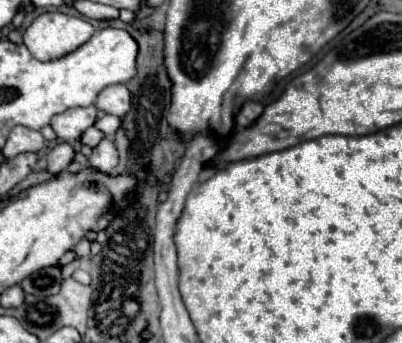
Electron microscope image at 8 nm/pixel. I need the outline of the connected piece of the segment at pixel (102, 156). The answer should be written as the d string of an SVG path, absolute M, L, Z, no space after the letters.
M103 138L89 156L89 164L101 172L111 172L119 164L119 154L111 138Z

